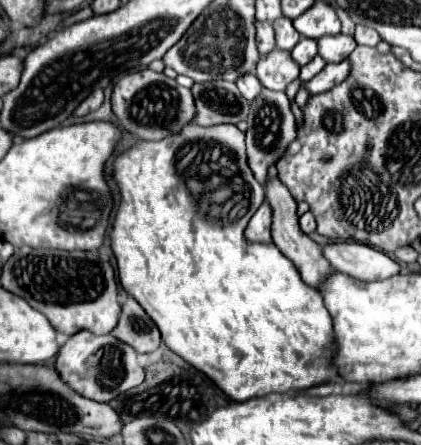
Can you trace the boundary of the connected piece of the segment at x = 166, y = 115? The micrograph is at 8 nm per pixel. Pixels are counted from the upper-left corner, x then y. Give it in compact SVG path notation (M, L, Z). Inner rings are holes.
M150 68L120 78L120 82L114 86L112 110L118 122L122 122L122 128L138 140L162 140L168 134L178 134L196 118L192 92L166 74L158 74Z

